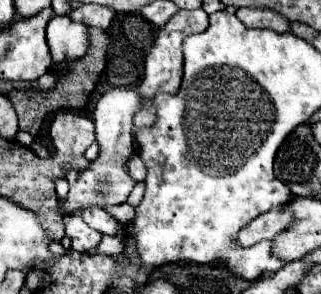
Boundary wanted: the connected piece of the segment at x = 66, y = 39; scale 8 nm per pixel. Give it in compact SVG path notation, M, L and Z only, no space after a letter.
M53 16L47 24L47 42L55 64L79 58L87 52L87 26L73 24L69 16Z

